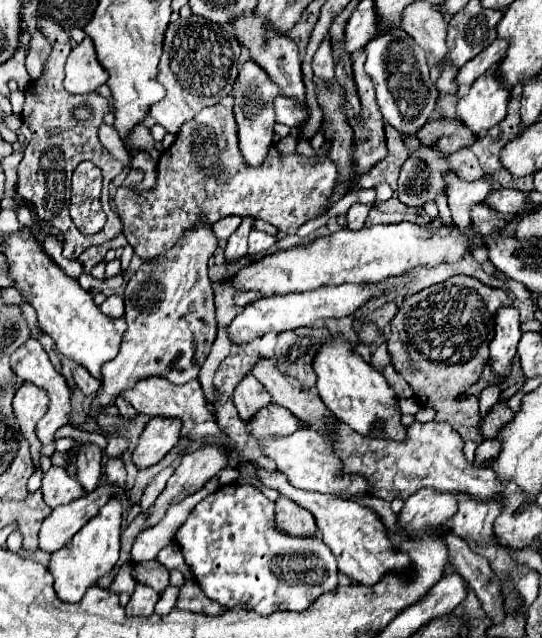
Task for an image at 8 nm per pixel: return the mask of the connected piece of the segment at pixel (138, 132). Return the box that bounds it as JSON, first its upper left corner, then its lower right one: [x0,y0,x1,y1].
[128,124,161,162]

